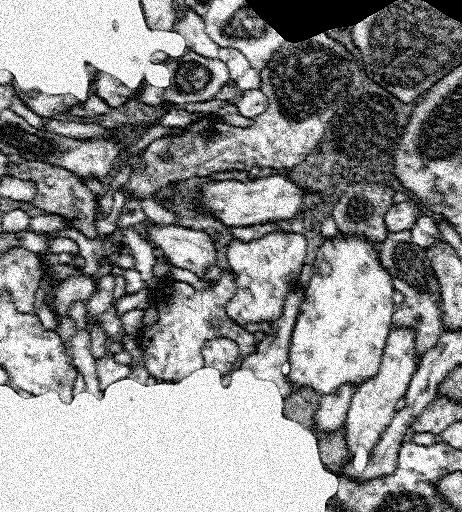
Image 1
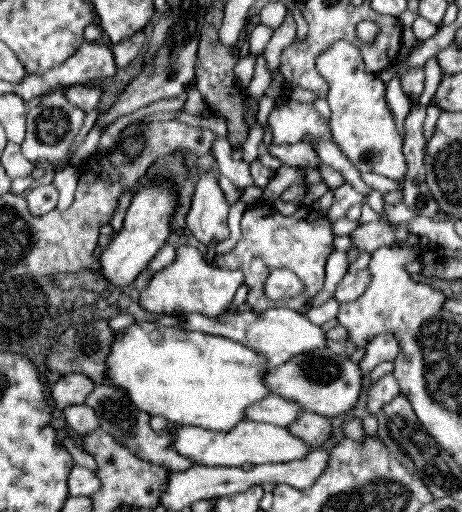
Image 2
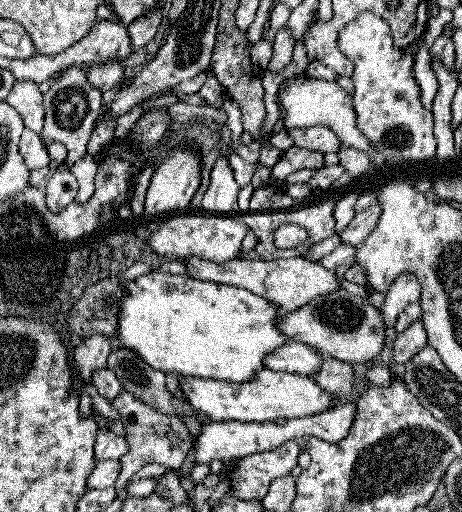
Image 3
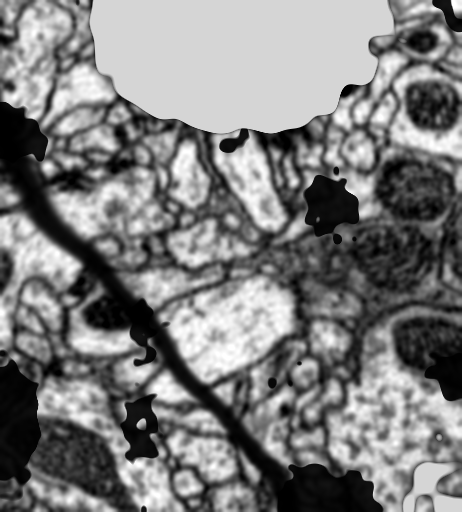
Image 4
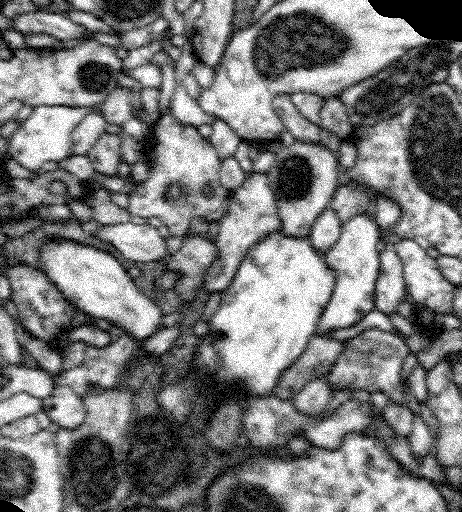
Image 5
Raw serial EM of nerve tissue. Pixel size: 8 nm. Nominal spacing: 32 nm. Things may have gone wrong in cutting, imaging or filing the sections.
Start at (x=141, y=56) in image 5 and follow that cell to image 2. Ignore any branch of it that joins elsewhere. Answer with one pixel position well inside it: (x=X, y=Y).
(x=381, y=184)

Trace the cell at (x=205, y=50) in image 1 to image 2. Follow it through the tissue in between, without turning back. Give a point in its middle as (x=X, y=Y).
(x=10, y=110)

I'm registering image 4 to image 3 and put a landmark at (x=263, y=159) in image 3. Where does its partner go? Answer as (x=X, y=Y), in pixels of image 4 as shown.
(x=138, y=132)

